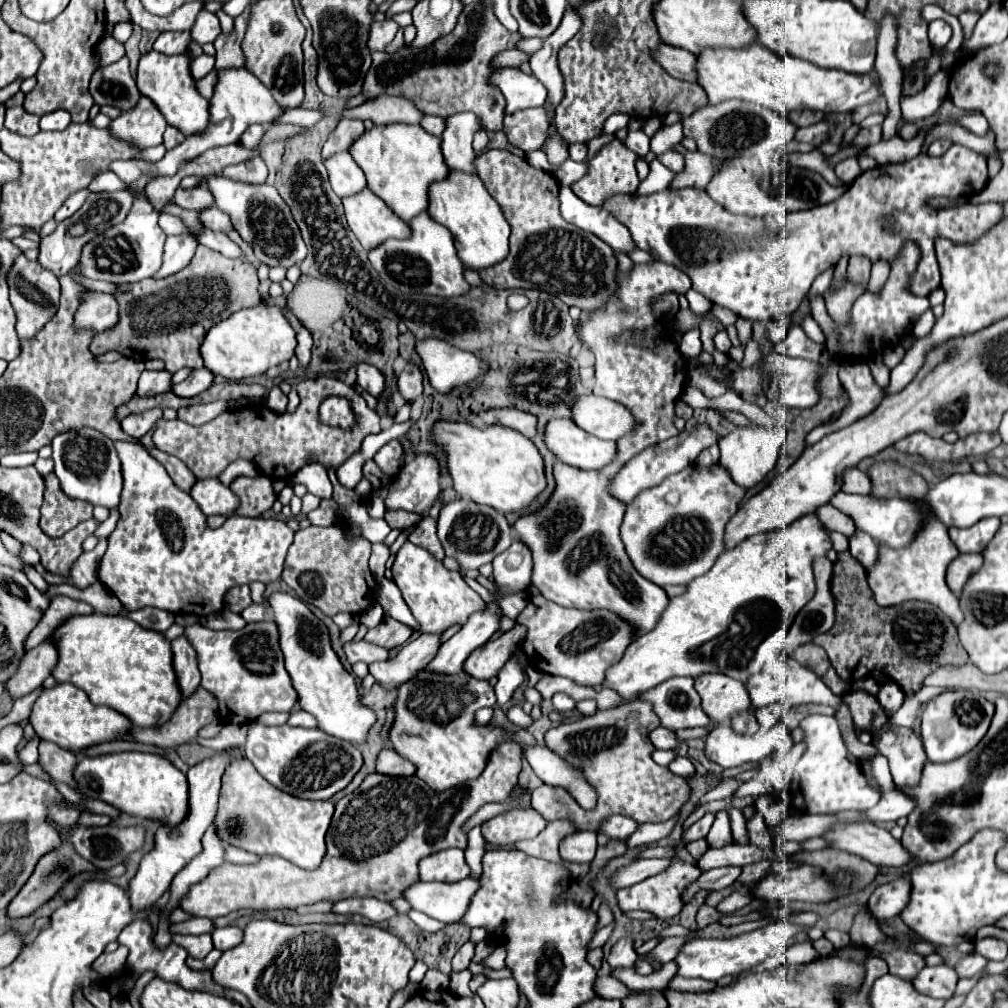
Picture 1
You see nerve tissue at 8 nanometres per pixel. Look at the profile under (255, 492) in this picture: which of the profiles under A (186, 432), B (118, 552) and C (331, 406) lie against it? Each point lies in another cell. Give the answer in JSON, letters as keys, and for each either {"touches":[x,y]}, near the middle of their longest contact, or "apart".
{"A":{"touches":[266,475]},"B":{"touches":[247,516]},"C":"apart"}

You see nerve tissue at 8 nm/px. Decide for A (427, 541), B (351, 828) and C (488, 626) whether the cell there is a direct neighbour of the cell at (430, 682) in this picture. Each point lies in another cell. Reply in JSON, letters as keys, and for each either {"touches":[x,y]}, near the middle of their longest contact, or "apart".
{"A":"apart","B":{"touches":[467,781]},"C":{"touches":[443,673]}}

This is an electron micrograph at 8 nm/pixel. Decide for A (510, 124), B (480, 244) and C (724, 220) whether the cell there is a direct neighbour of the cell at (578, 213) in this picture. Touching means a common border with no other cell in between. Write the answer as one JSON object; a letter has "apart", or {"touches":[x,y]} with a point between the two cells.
{"A":"apart","B":"apart","C":{"touches":[621,224]}}

